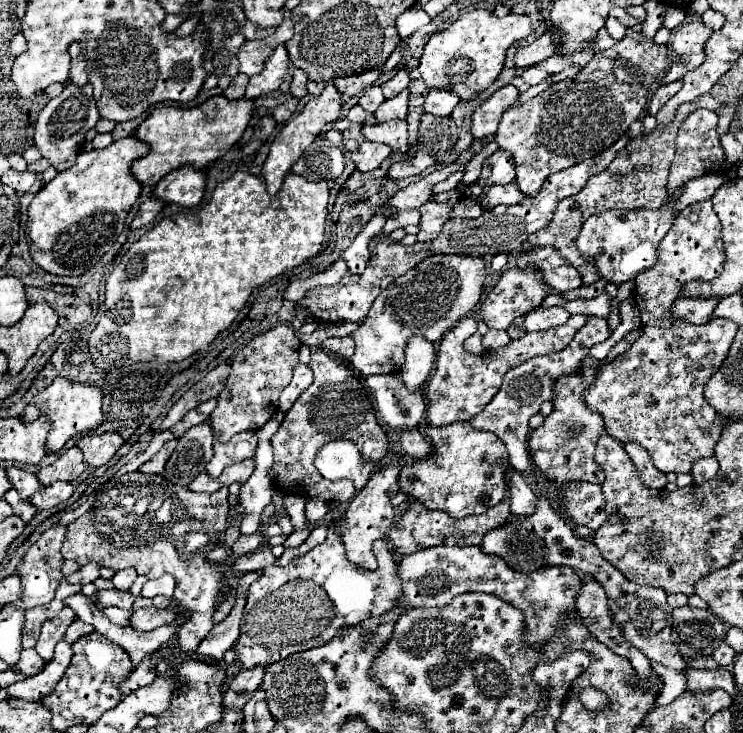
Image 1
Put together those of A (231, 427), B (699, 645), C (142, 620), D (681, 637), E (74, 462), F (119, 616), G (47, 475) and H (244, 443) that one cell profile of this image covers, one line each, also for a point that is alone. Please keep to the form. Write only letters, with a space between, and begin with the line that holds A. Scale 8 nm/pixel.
A
B D
C
E G
F
H

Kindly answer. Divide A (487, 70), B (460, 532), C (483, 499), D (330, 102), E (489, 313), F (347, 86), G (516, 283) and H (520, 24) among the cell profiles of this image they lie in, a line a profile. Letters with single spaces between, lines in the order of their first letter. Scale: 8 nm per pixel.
A H
B
C
D
E G
F

